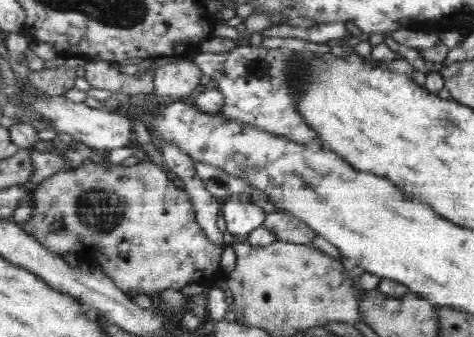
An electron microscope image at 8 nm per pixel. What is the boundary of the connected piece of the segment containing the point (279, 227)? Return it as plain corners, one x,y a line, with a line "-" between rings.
279,211
266,213
262,227
273,232
277,241
283,240
293,244
313,245
313,240
318,235
299,217

